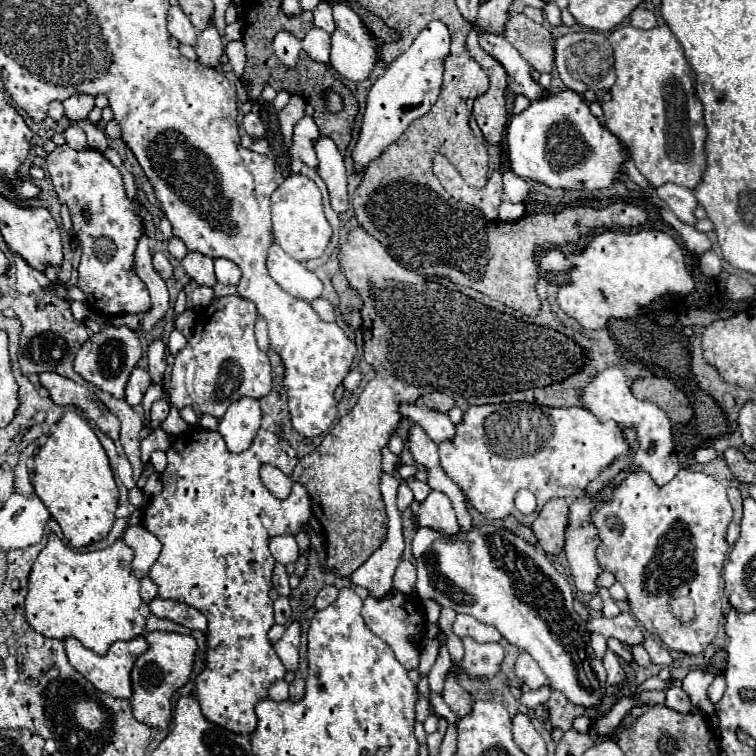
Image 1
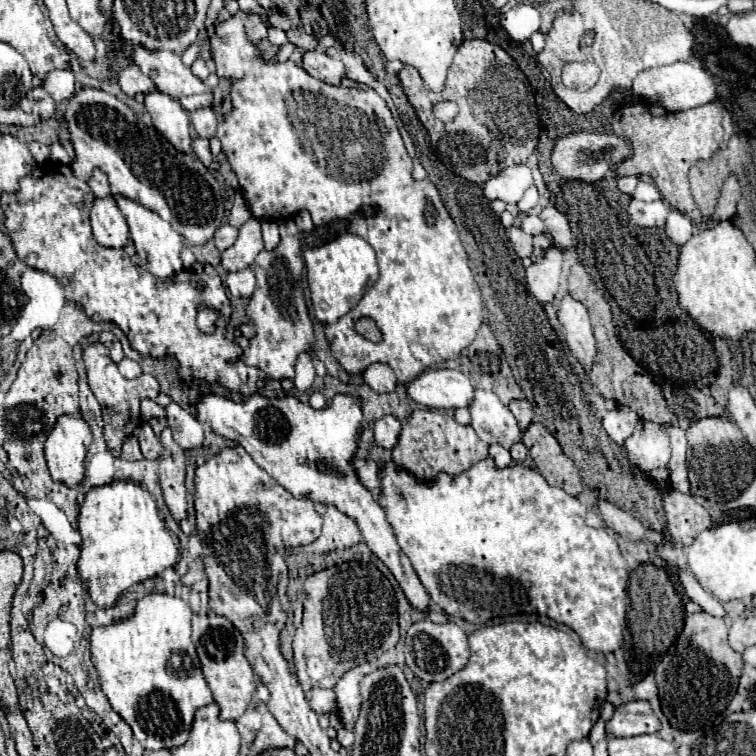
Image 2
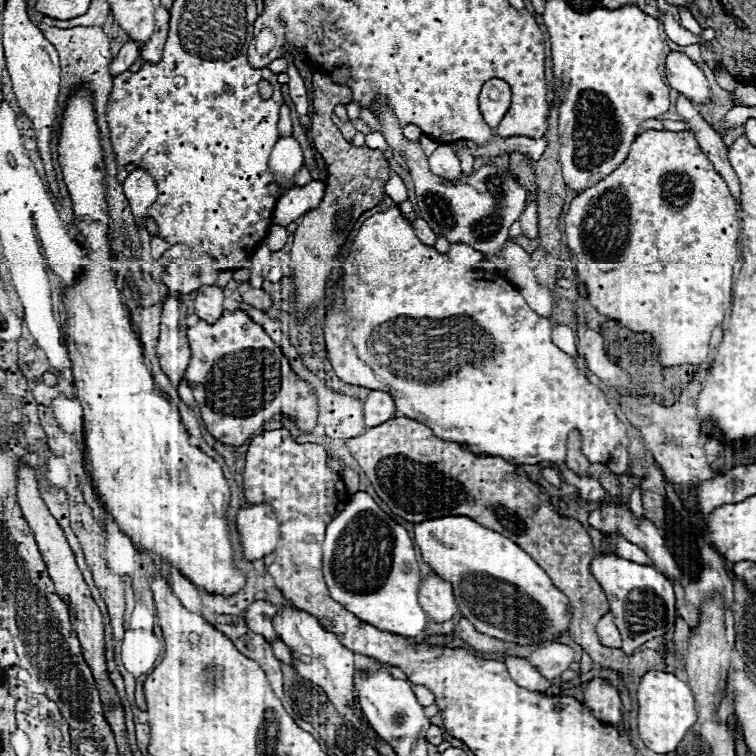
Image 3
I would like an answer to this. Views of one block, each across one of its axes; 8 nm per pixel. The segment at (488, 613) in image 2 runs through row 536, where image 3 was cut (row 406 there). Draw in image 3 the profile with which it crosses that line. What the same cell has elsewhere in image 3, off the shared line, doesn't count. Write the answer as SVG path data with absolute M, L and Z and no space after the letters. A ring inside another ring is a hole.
M388 206L384 212L378 212L374 216L370 216L362 228L358 230L358 236L352 244L352 248L343 257L341 270L344 272L342 276L342 288L336 292L336 304L334 304L334 310L326 314L326 320L324 320L324 338L326 338L326 348L328 348L328 358L330 358L330 364L334 368L334 372L338 374L340 380L348 382L348 384L354 384L354 386L364 386L364 388L370 388L370 390L382 390L382 392L390 392L394 402L396 402L396 410L400 414L404 414L406 418L410 420L416 420L416 422L422 422L422 424L428 424L434 434L440 438L440 440L446 440L446 442L456 442L456 444L462 444L466 446L472 454L478 454L478 456L500 456L504 458L506 462L510 464L536 464L536 462L542 462L542 460L548 460L548 462L554 462L558 466L558 470L562 472L562 476L566 478L566 482L574 488L578 488L580 496L586 500L586 502L594 502L594 504L602 504L604 498L606 498L606 490L600 486L600 482L596 482L594 478L588 478L588 476L576 476L574 472L570 472L566 468L566 440L568 440L568 432L578 428L580 434L582 434L582 452L584 456L592 462L592 464L608 464L612 452L618 448L618 446L630 446L630 440L628 440L628 430L626 430L626 424L616 416L616 410L614 406L610 404L606 392L592 384L584 372L580 372L576 368L576 356L570 356L570 354L564 354L558 346L552 344L552 328L554 326L560 326L560 324L576 324L576 318L578 318L578 308L576 308L576 302L570 302L570 300L560 300L556 298L554 300L554 308L552 308L552 316L546 318L546 316L540 316L536 314L526 302L524 298L520 296L520 292L510 284L506 282L502 276L498 274L490 274L490 276L482 276L480 272L458 272L452 268L452 262L448 260L446 254L438 252L434 246L426 246L422 244L416 234L414 234L414 228L412 224L402 216L400 208L398 206Z

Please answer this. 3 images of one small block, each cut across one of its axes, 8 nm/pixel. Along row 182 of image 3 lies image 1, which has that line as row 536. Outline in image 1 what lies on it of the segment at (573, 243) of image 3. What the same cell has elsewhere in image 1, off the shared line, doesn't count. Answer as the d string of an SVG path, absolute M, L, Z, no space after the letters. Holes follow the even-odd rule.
M680 468L680 472L664 486L658 486L648 472L630 472L612 492L610 500L602 502L592 514L592 524L598 530L600 546L596 548L598 564L612 572L628 594L632 614L640 624L670 648L686 654L700 654L706 648L720 624L722 596L720 596L720 574L724 568L728 542L726 530L732 522L732 506L726 496L726 488L712 476ZM678 596L686 596L694 604L694 620L682 622L672 614L670 602Z

